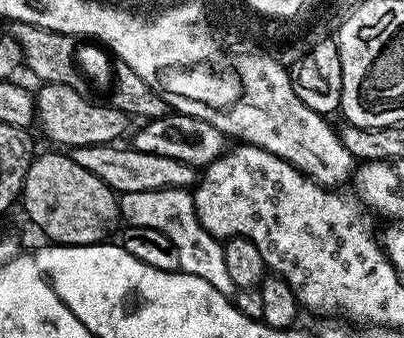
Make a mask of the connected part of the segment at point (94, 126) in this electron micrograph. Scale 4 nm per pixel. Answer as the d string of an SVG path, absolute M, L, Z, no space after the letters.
M42 83L36 91L36 123L42 126L42 131L54 143L59 143L59 148L73 149L84 145L100 145L101 143L117 144L118 139L126 131L128 116L123 111L116 109L113 105L106 107L102 103L93 103L90 99L85 99L82 91L72 89L68 85L56 85L55 83Z

